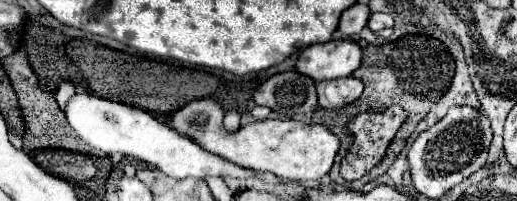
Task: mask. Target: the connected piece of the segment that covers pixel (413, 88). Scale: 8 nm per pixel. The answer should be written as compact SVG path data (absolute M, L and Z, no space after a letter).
M419 29L419 33L403 35L379 47L363 45L361 49L361 67L353 75L365 83L363 95L335 113L321 107L315 111L315 121L327 125L337 137L341 137L341 149L337 155L339 161L345 157L353 143L353 135L347 131L347 125L355 115L363 111L383 111L391 105L401 105L407 111L405 125L417 125L445 95L445 89L449 89L449 81L453 81L453 69L457 69L457 65L453 65L453 53L449 53L449 45L445 45L441 37L433 37L429 29Z

